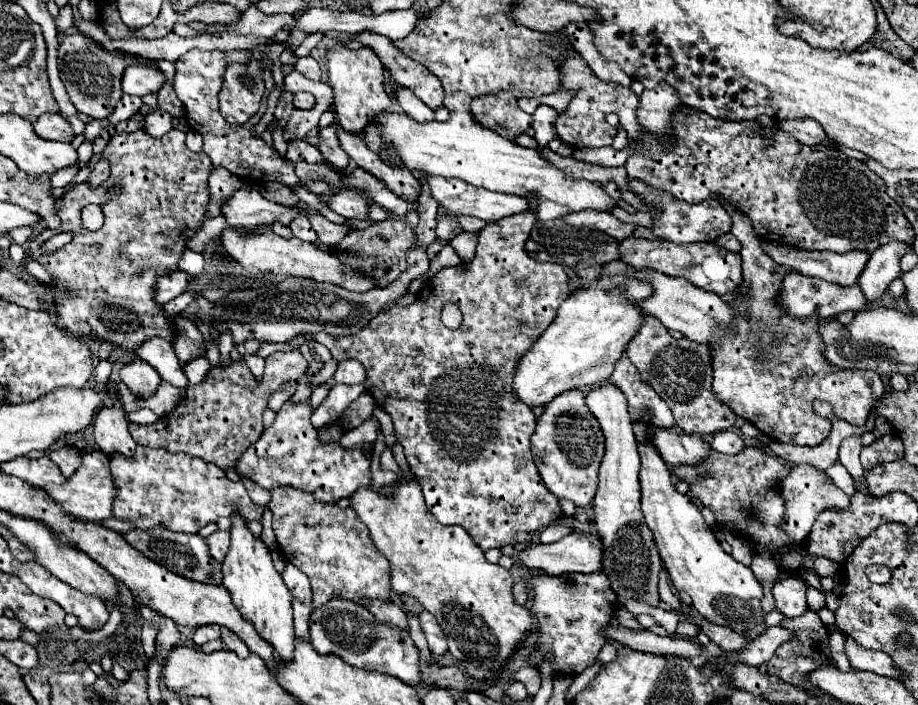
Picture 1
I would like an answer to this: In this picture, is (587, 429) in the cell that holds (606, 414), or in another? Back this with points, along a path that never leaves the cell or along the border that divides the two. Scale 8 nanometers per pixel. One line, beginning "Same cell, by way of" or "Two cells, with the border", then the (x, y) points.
Two cells, with the border (586, 392), (585, 402), (587, 408), (597, 419), (605, 443), (605, 453), (598, 471), (598, 488), (592, 505)

